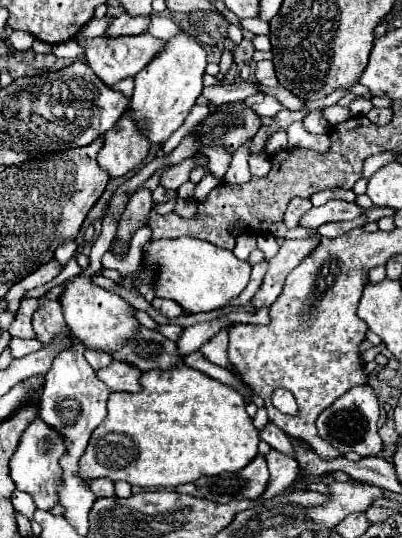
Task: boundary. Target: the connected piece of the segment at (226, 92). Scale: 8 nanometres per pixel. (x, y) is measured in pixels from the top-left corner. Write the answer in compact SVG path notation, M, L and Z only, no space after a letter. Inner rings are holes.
M232 82L224 86L206 86L202 90L202 96L208 98L212 104L228 104L228 102L252 96L256 92L258 90L254 88L252 82Z

